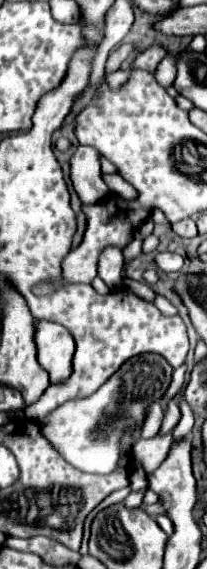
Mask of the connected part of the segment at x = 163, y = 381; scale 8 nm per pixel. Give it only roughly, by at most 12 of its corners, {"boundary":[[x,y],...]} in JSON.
{"boundary":[[129,359],[91,397],[47,415],[45,439],[83,473],[113,473],[171,383]]}

